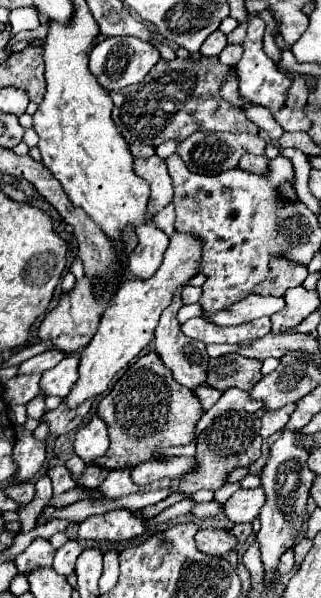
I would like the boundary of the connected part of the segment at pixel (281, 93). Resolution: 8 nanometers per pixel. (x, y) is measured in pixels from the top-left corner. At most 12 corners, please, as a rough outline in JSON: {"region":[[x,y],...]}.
{"region":[[251,18],[237,64],[239,94],[273,114],[291,80],[263,52],[265,22]]}

